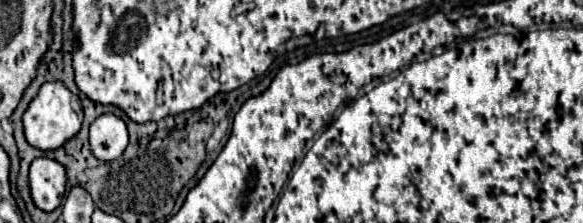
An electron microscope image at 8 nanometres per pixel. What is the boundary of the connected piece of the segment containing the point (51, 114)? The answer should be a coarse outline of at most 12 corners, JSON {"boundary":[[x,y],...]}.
{"boundary":[[45,82],[23,114],[25,138],[55,150],[79,132],[79,98]]}

